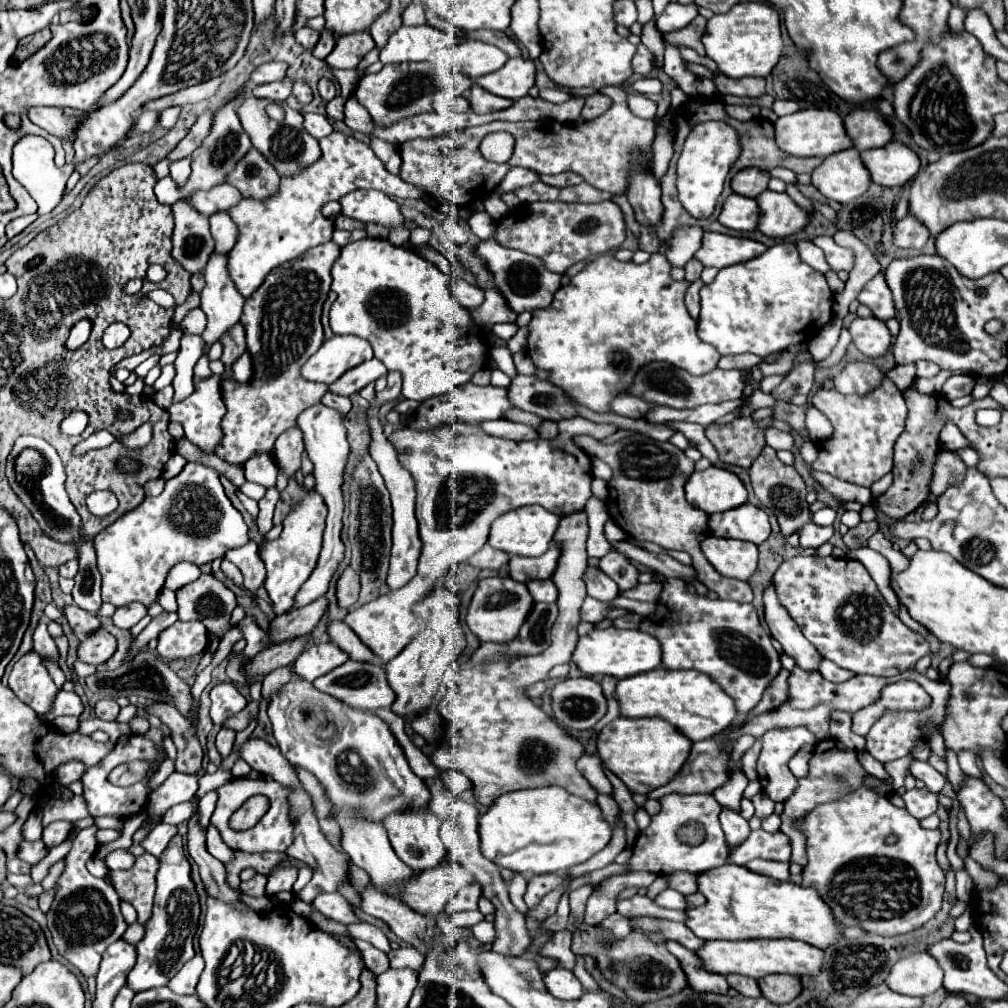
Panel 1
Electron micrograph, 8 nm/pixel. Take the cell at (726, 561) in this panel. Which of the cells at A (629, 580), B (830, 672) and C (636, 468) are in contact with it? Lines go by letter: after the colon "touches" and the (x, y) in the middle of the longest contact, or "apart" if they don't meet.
A: apart
B: apart
C: touches (713, 566)

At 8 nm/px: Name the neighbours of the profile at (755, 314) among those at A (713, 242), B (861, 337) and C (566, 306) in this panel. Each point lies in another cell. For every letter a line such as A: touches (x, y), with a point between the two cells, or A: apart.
A: touches (744, 261)
B: apart
C: touches (704, 341)

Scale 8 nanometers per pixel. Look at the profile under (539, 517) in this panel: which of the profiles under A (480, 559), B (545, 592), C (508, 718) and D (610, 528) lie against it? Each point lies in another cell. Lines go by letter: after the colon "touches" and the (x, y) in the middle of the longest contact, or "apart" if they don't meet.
A: touches (497, 549)
B: apart
C: touches (555, 530)
D: apart

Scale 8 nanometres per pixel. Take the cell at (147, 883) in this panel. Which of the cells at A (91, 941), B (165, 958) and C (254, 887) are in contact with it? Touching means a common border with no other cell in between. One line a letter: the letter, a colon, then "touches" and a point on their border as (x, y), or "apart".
A: touches (116, 891)
B: touches (154, 890)
C: apart

